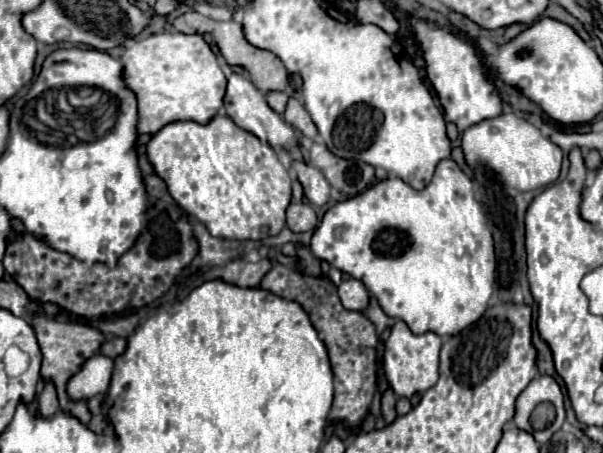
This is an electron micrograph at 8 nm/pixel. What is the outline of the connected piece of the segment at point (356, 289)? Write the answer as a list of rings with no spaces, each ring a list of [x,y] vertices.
[[[346,279],[338,285],[338,297],[350,311],[364,311],[368,307],[368,291],[362,281]]]

